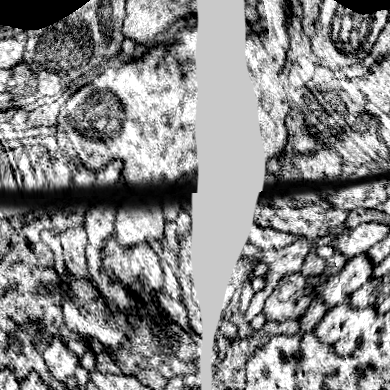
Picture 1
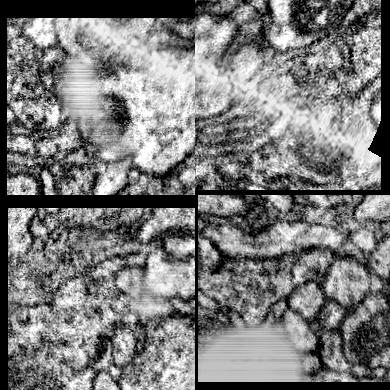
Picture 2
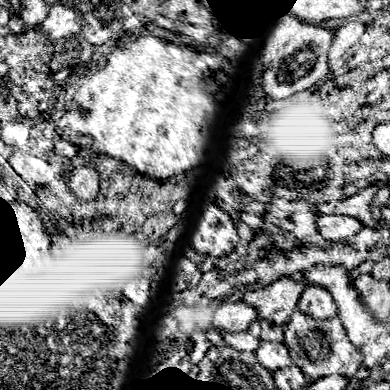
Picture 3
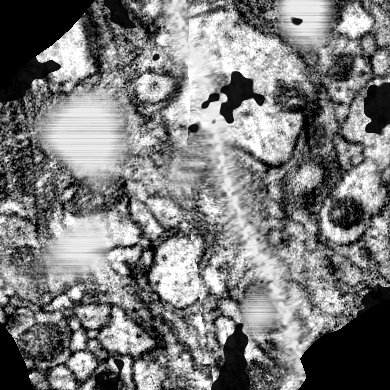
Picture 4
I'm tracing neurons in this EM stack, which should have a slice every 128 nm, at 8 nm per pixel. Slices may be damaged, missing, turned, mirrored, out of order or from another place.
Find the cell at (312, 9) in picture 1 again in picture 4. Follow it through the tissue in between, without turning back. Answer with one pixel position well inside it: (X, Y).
(350, 154)

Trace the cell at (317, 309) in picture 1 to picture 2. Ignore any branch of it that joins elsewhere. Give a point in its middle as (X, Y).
(310, 362)

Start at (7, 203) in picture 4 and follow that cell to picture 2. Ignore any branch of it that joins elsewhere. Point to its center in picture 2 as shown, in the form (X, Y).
(124, 342)

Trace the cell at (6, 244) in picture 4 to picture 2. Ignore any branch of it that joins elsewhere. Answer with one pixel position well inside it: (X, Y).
(185, 362)

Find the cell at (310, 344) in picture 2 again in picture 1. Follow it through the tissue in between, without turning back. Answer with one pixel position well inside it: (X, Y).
(285, 302)

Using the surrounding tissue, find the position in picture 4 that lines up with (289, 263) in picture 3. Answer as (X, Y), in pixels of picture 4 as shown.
(178, 342)

